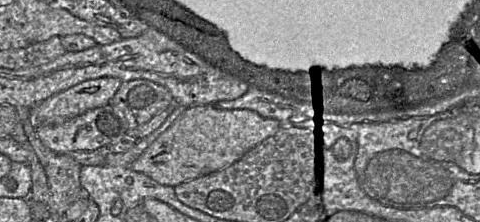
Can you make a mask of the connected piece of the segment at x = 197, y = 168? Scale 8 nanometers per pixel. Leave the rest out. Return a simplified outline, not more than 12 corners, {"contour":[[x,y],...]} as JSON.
{"contour":[[191,106],[131,169],[174,187],[275,134],[248,109]]}

